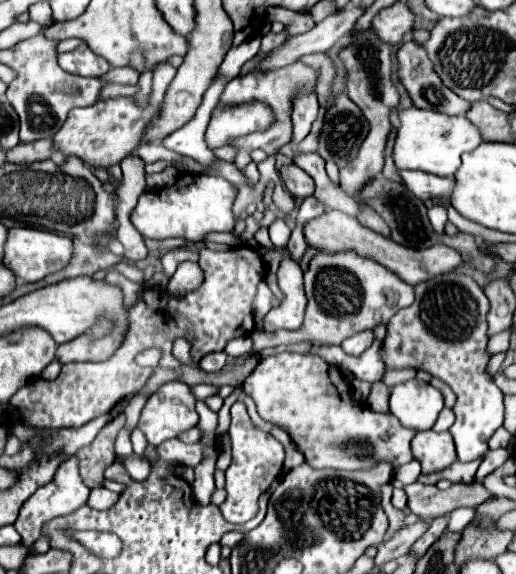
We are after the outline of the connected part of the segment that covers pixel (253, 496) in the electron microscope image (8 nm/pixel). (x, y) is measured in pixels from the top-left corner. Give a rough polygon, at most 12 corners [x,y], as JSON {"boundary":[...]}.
{"boundary":[[231,406],[233,460],[221,514],[245,524],[283,468],[285,450]]}

